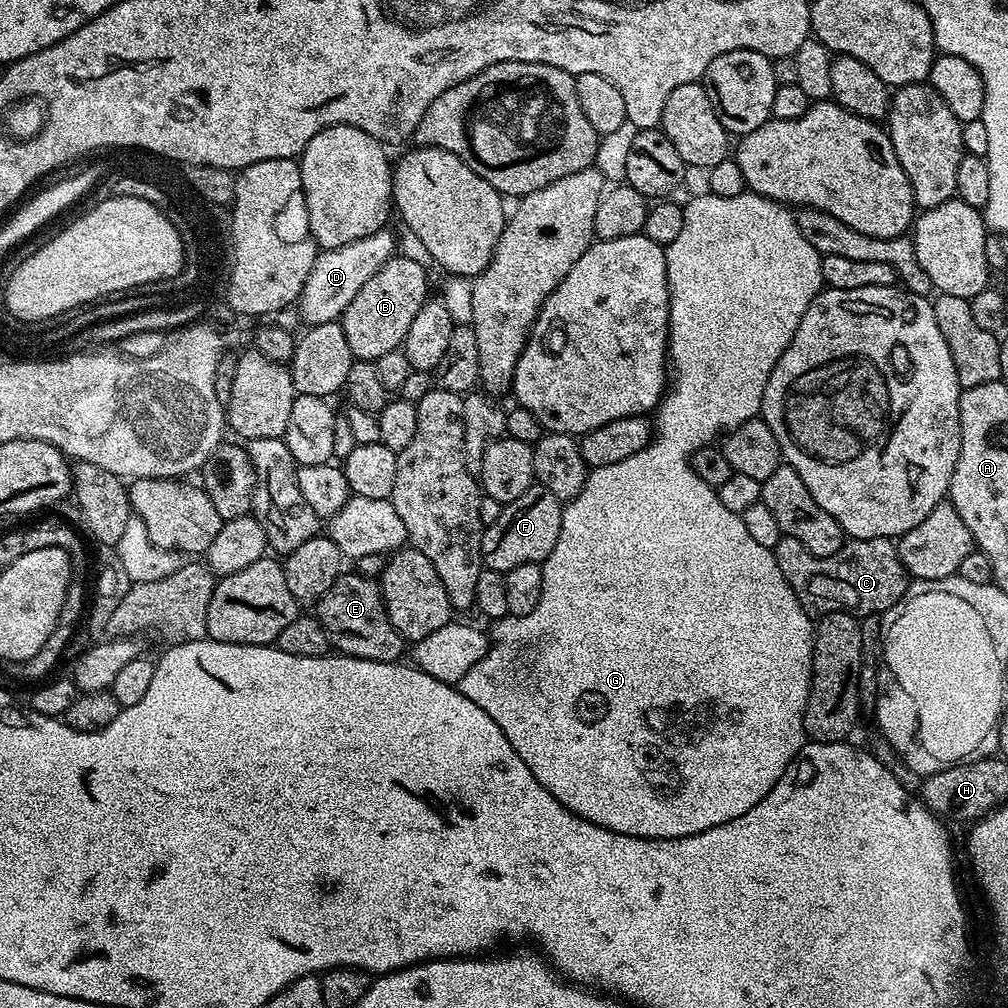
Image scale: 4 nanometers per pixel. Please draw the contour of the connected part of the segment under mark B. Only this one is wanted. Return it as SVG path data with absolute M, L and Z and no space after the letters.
M396 254L376 271L358 294L354 294L339 324L355 359L375 362L382 354L390 354L390 350L401 347L414 314L429 299L427 272L425 265Z

